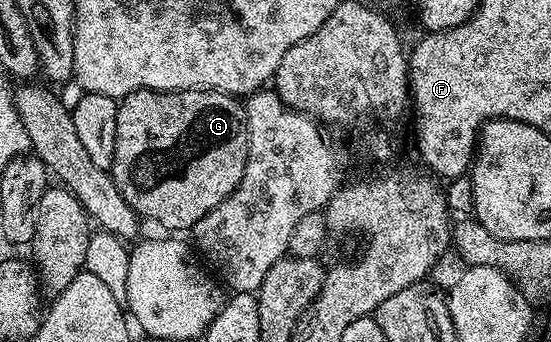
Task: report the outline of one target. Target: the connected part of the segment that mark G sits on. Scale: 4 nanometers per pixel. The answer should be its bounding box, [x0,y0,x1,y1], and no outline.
[113,90,248,231]

